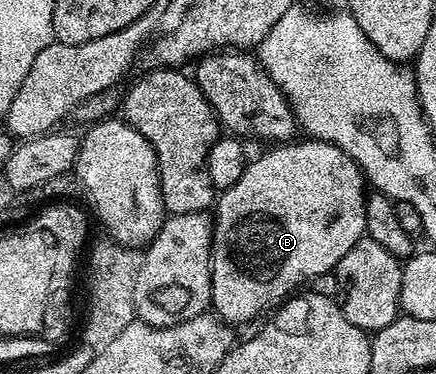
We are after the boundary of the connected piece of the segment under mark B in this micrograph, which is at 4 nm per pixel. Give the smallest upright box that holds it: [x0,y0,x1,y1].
[211,140,367,324]

